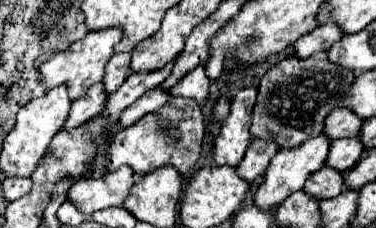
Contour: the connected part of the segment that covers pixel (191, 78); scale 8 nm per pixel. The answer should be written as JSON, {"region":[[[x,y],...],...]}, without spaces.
{"region":[[[198,65],[194,71],[190,71],[190,75],[180,79],[178,85],[170,89],[170,95],[196,99],[198,105],[202,105],[208,99],[208,93],[210,93],[210,81],[204,75],[204,67],[202,65]]]}

